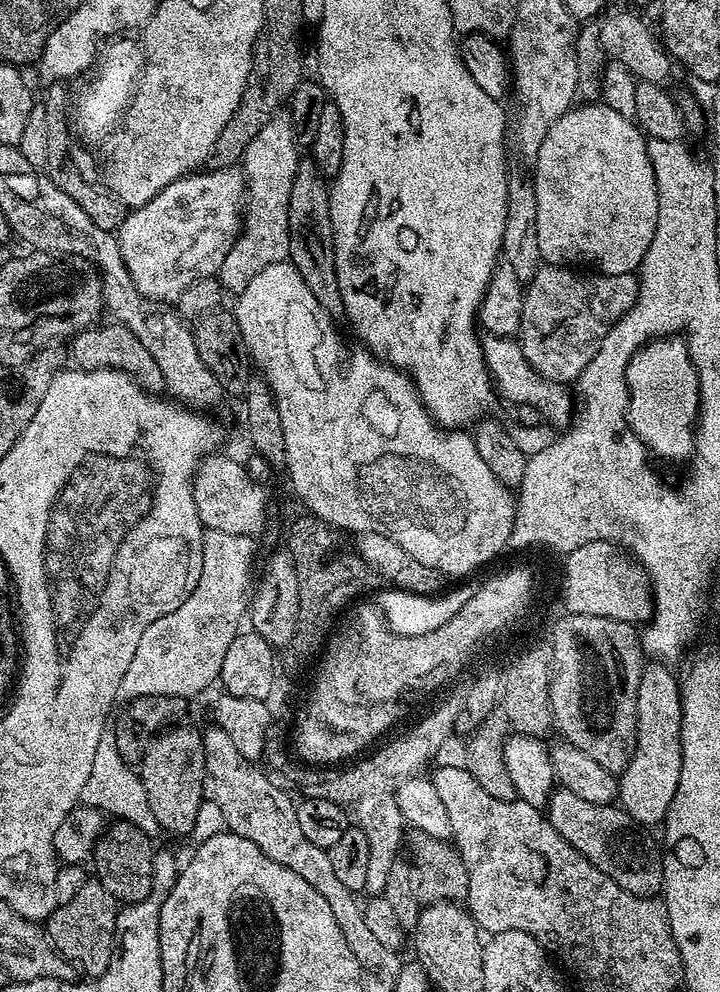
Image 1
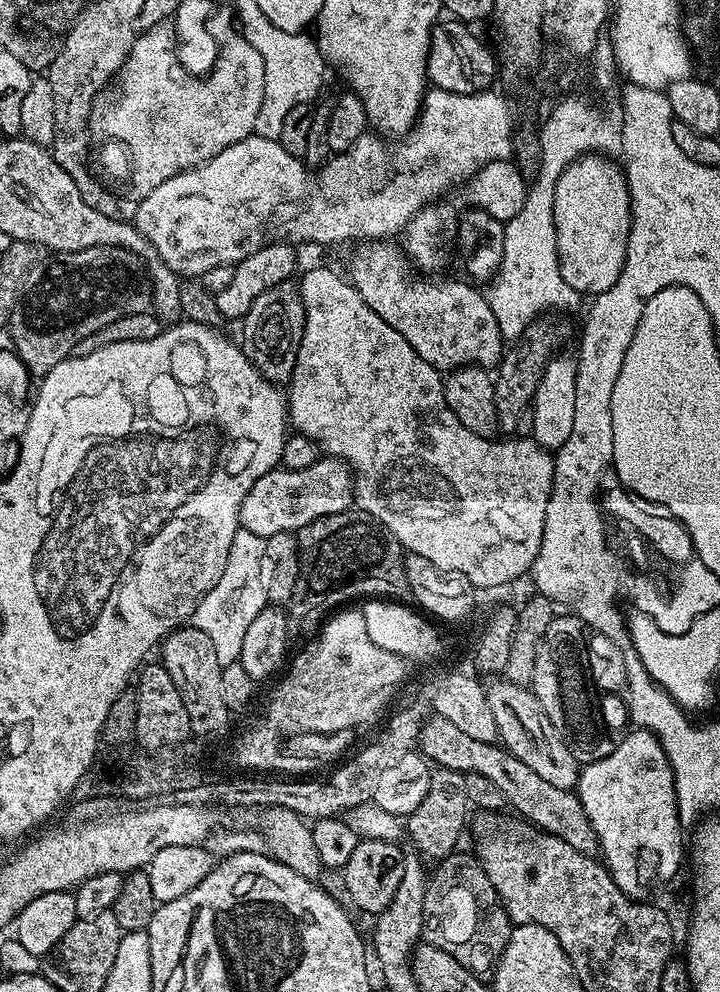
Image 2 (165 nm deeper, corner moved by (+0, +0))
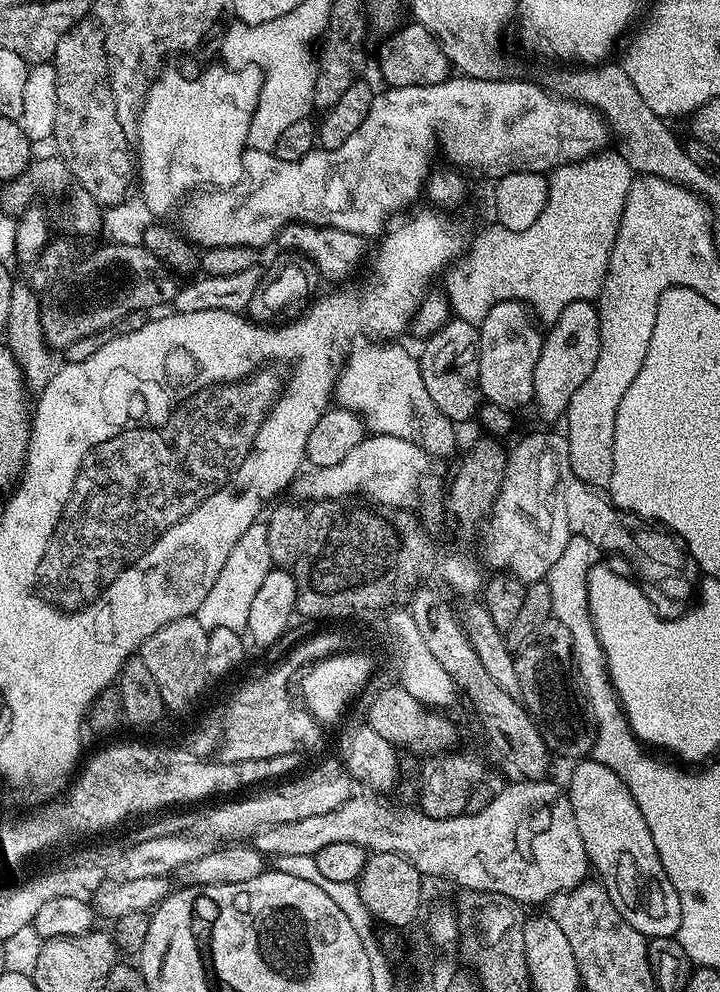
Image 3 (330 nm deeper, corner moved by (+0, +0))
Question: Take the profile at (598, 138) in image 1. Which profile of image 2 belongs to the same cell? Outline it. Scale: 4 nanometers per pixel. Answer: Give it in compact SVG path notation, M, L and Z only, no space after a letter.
M585 154L575 160L561 174L554 190L554 230L558 246L558 270L562 270L562 278L566 278L566 286L584 298L601 296L622 274L622 266L628 249L628 235L632 229L632 203L628 179L624 177L624 169L615 159L604 154Z

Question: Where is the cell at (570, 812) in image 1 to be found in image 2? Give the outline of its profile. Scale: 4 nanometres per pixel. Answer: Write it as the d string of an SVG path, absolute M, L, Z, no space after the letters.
M434 714L422 727L418 748L424 758L437 767L454 769L462 773L482 774L484 778L494 783L498 790L502 791L505 803L510 808L512 806L523 821L528 820L526 822L529 825L550 833L551 836L561 838L568 846L582 854L597 855L596 835L582 810L582 804L575 791L555 788L501 745L480 742L480 740L471 738L460 732L446 718Z

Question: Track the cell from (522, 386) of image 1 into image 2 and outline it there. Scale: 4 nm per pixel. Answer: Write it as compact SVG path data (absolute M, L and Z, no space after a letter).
M372 242L366 248L356 248L352 252L352 257L348 260L347 279L358 290L358 294L362 298L362 302L366 302L366 306L370 306L370 310L374 310L374 314L378 314L378 318L382 318L382 322L386 322L390 326L394 326L394 330L398 334L402 334L402 338L406 338L406 342L410 342L410 346L414 346L414 350L418 354L418 358L426 358L426 362L430 362L430 366L434 366L436 371L441 374L447 374L453 368L467 368L469 366L479 366L489 370L495 369L501 358L504 357L506 351L506 341L503 334L498 330L498 318L494 318L494 310L490 310L488 297L483 291L480 292L475 283L464 280L432 280L436 278L424 278L428 280L415 280L412 277L413 269L410 267L410 261L403 249L394 248L390 242Z

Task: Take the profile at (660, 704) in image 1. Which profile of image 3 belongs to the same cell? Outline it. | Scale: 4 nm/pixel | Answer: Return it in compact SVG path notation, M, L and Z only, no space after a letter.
M584 758L566 783L568 801L578 822L578 834L586 846L588 863L598 875L599 883L610 894L610 902L646 937L675 937L680 925L680 899L658 858L650 826L638 810L623 776L610 770L599 759Z

